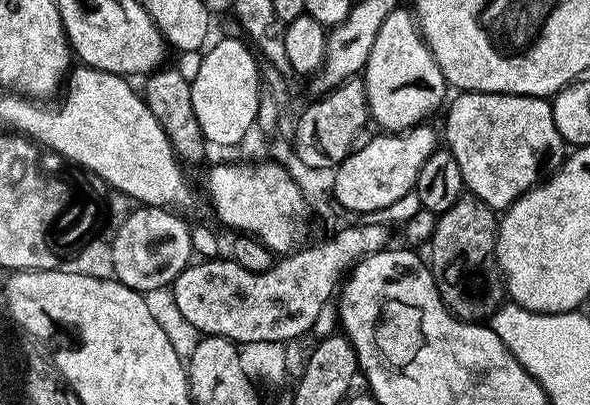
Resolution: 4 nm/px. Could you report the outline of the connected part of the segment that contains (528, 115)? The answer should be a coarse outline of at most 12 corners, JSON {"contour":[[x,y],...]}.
{"contour":[[457,94],[444,145],[506,210],[564,160],[554,107]]}

